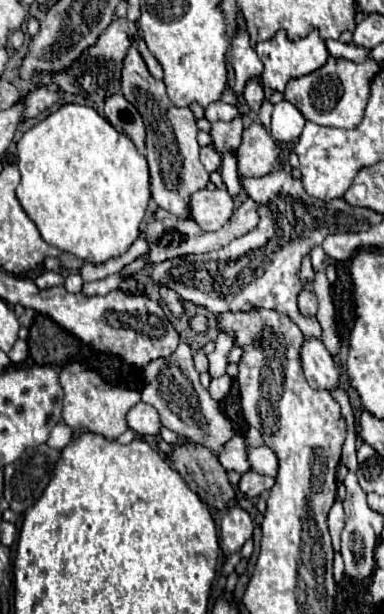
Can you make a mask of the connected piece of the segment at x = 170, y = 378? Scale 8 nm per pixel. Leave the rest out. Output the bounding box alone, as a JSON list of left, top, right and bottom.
[142,342,234,458]

